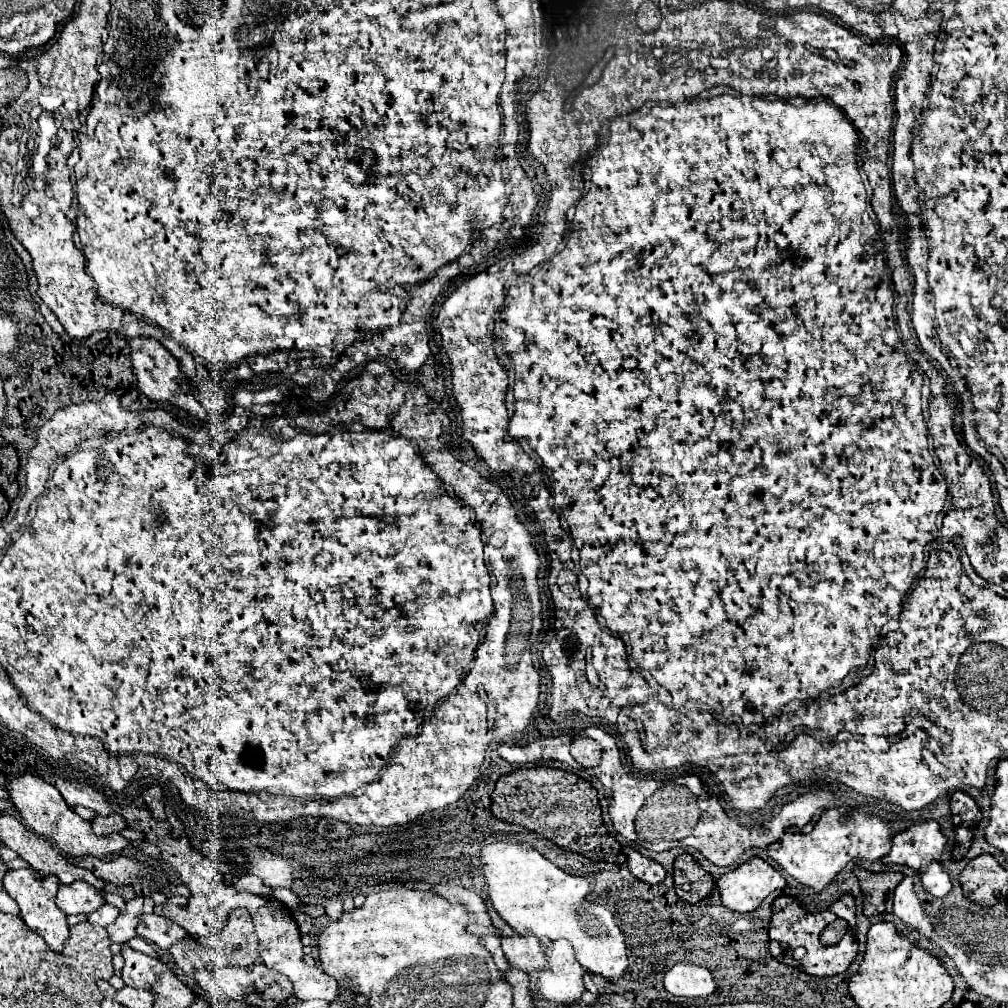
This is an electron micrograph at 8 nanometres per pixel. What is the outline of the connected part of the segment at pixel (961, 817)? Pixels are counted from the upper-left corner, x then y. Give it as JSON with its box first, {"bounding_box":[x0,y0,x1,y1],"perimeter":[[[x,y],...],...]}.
{"bounding_box":[951,792,981,824],"perimeter":[[[955,792],[951,796],[951,812],[953,812],[953,820],[959,820],[963,824],[967,824],[969,820],[977,820],[981,817],[977,802],[965,792]]]}

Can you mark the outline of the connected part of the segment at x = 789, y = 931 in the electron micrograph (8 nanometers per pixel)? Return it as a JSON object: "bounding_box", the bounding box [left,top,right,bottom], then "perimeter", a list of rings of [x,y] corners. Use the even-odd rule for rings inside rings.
{"bounding_box":[769,894,857,976],"perimeter":[[[843,894],[839,900],[831,902],[825,910],[811,914],[797,898],[793,896],[779,896],[775,898],[775,902],[771,904],[773,910],[773,918],[769,924],[769,942],[771,942],[771,954],[785,962],[787,966],[795,966],[803,972],[811,972],[815,976],[835,976],[845,972],[851,962],[857,956],[857,924],[855,924],[855,900],[851,894]],[[835,918],[843,918],[849,922],[849,930],[845,932],[845,936],[833,944],[833,946],[823,946],[819,942],[819,932],[833,922]]]}

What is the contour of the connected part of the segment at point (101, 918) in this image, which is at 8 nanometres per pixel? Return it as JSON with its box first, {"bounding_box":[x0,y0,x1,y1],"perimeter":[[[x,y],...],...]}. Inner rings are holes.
{"bounding_box":[89,904,119,926],"perimeter":[[[103,904],[99,910],[95,910],[93,914],[89,914],[89,922],[97,924],[97,926],[107,926],[107,924],[115,922],[117,916],[119,916],[119,908],[117,906]]]}

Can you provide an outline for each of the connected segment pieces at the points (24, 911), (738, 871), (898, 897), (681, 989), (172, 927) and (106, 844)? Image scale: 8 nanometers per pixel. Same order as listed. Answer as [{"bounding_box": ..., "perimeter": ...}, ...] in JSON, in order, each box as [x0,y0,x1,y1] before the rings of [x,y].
[{"bounding_box":[3,868,69,950],"perimeter":[[[31,868],[25,870],[11,870],[5,874],[3,878],[3,888],[7,890],[7,894],[19,904],[21,908],[21,918],[23,922],[35,930],[51,950],[63,950],[65,940],[69,938],[69,924],[67,924],[67,916],[57,908],[55,904],[55,894],[59,888],[59,878],[55,876],[45,876],[45,878],[37,878],[37,874]]]},{"bounding_box":[717,856,785,912],"perimeter":[[[751,856],[717,880],[721,900],[729,910],[751,912],[775,890],[785,888],[785,878],[763,858]]]},{"bounding_box":[895,876,939,940],"perimeter":[[[905,876],[901,880],[901,886],[897,886],[895,890],[895,914],[909,926],[909,928],[917,928],[925,938],[929,940],[939,940],[939,934],[935,930],[935,926],[931,924],[931,918],[925,914],[915,890],[913,890],[913,878]]]},{"bounding_box":[663,964,717,998],"perimeter":[[[675,964],[663,978],[663,986],[673,996],[705,998],[717,990],[713,972],[695,964]]]},{"bounding_box":[137,914,183,948],"perimeter":[[[141,914],[139,926],[137,926],[137,936],[157,944],[159,948],[169,948],[173,942],[179,940],[179,930],[183,930],[183,928],[163,916]]]},{"bounding_box":[5,772,129,858],"perimeter":[[[25,772],[7,774],[5,788],[9,792],[9,798],[11,798],[15,810],[21,814],[21,818],[25,820],[25,824],[31,830],[35,830],[37,834],[49,836],[49,840],[61,852],[65,852],[65,854],[71,854],[71,856],[99,856],[99,858],[109,858],[111,854],[121,852],[121,848],[125,848],[129,844],[121,834],[109,834],[107,838],[95,836],[93,830],[91,830],[91,822],[87,822],[81,816],[77,816],[65,804],[63,796],[51,784],[47,784],[43,778],[39,778],[35,774],[25,774]]]}]

